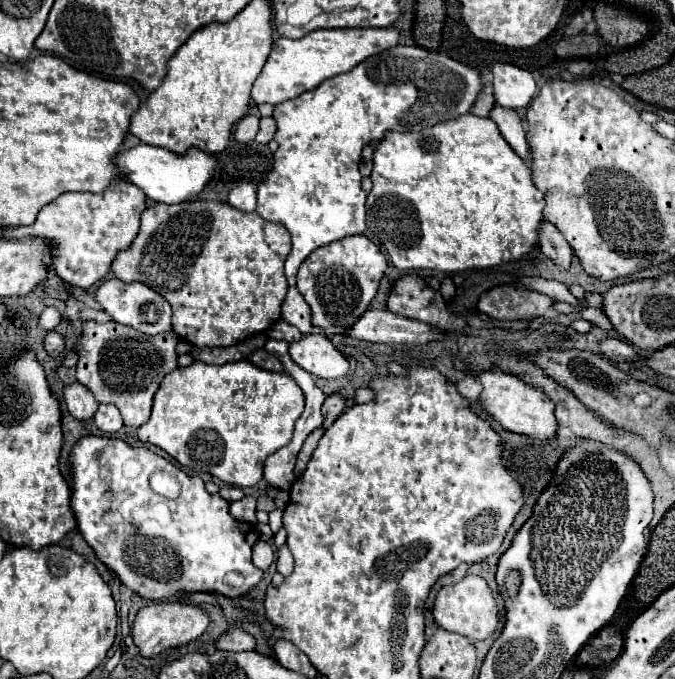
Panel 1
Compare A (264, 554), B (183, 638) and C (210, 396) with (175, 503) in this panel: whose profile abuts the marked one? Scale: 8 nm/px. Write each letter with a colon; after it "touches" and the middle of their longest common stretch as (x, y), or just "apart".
A: touches (251, 557)
B: touches (163, 600)
C: touches (193, 474)

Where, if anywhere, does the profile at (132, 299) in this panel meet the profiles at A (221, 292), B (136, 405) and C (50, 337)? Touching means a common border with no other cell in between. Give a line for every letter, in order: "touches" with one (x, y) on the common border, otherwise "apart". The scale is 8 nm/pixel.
A: touches (152, 290)
B: touches (137, 330)
C: apart

